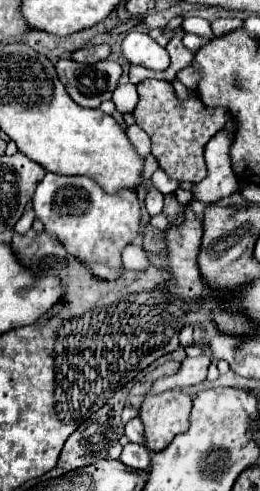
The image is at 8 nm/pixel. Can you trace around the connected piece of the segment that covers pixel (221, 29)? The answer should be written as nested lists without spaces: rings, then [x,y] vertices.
[[[218,18],[218,20],[214,20],[210,26],[212,26],[212,32],[214,32],[216,36],[224,36],[224,34],[240,28],[240,26],[242,26],[242,20],[240,20],[240,18]]]

